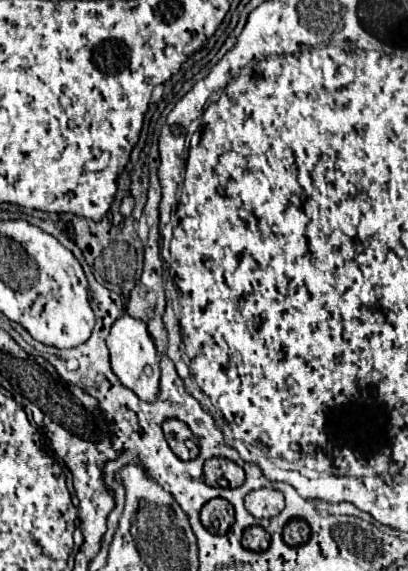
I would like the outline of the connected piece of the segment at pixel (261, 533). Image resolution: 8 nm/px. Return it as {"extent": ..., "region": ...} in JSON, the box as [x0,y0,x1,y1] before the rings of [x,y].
{"extent":[242,525,270,551],"region":[[[260,525],[248,527],[248,529],[244,531],[242,547],[254,549],[254,551],[264,551],[264,549],[268,549],[268,545],[270,545],[270,535],[268,535]]]}

